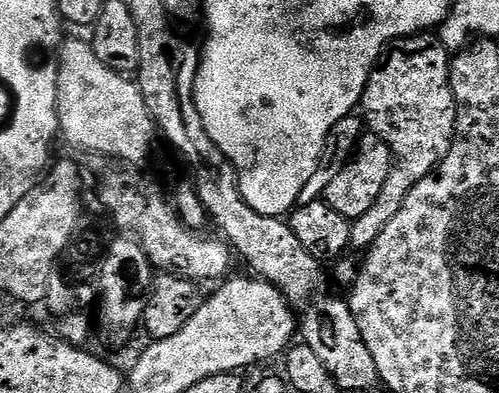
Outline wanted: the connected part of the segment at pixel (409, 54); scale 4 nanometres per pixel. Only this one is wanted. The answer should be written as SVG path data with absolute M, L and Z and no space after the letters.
M440 35L403 36L388 45L387 51L378 60L376 68L369 76L365 92L361 95L359 112L368 131L377 136L391 150L393 168L389 171L387 182L383 182L383 191L380 192L379 198L375 198L375 203L367 209L367 214L359 214L359 218L351 222L349 242L354 249L368 250L372 246L375 238L383 234L387 222L391 222L391 218L399 214L407 194L411 194L413 187L423 182L423 178L433 175L437 165L451 150L453 134L457 130L457 103L451 90L450 63L451 53L443 46Z

